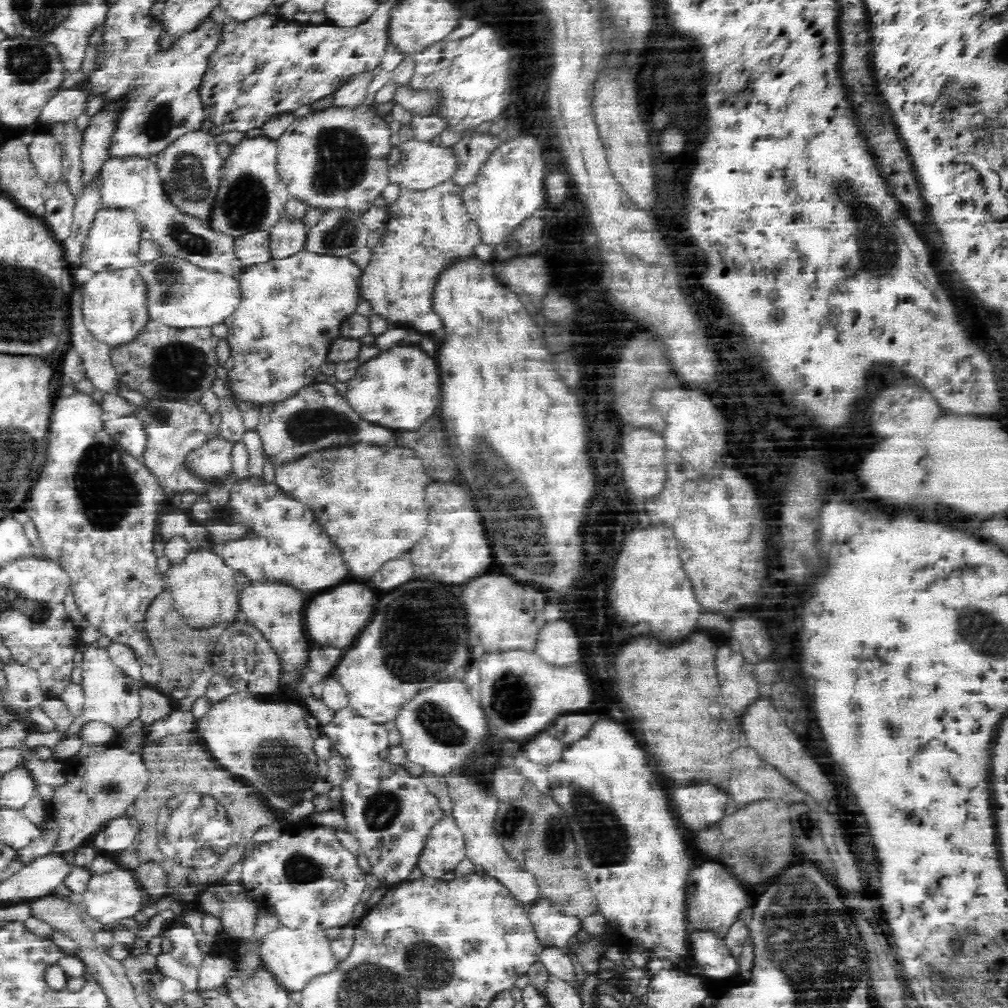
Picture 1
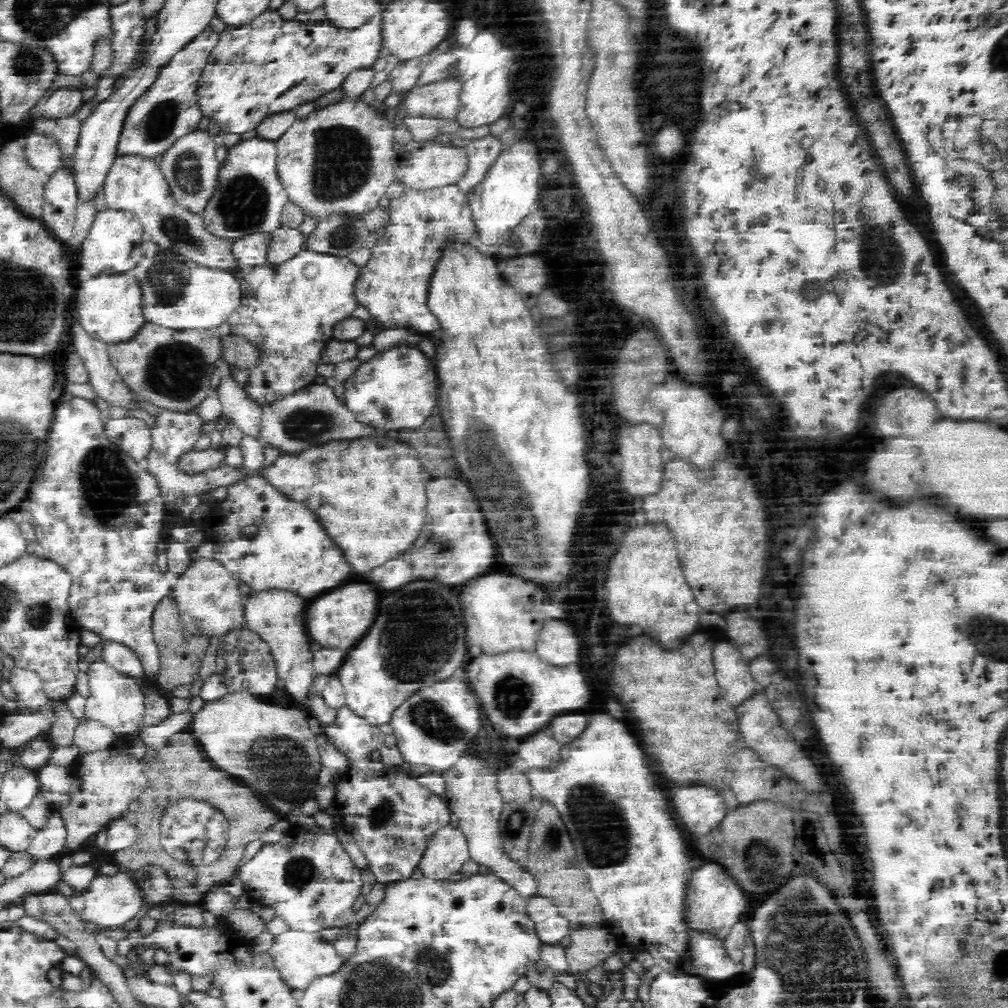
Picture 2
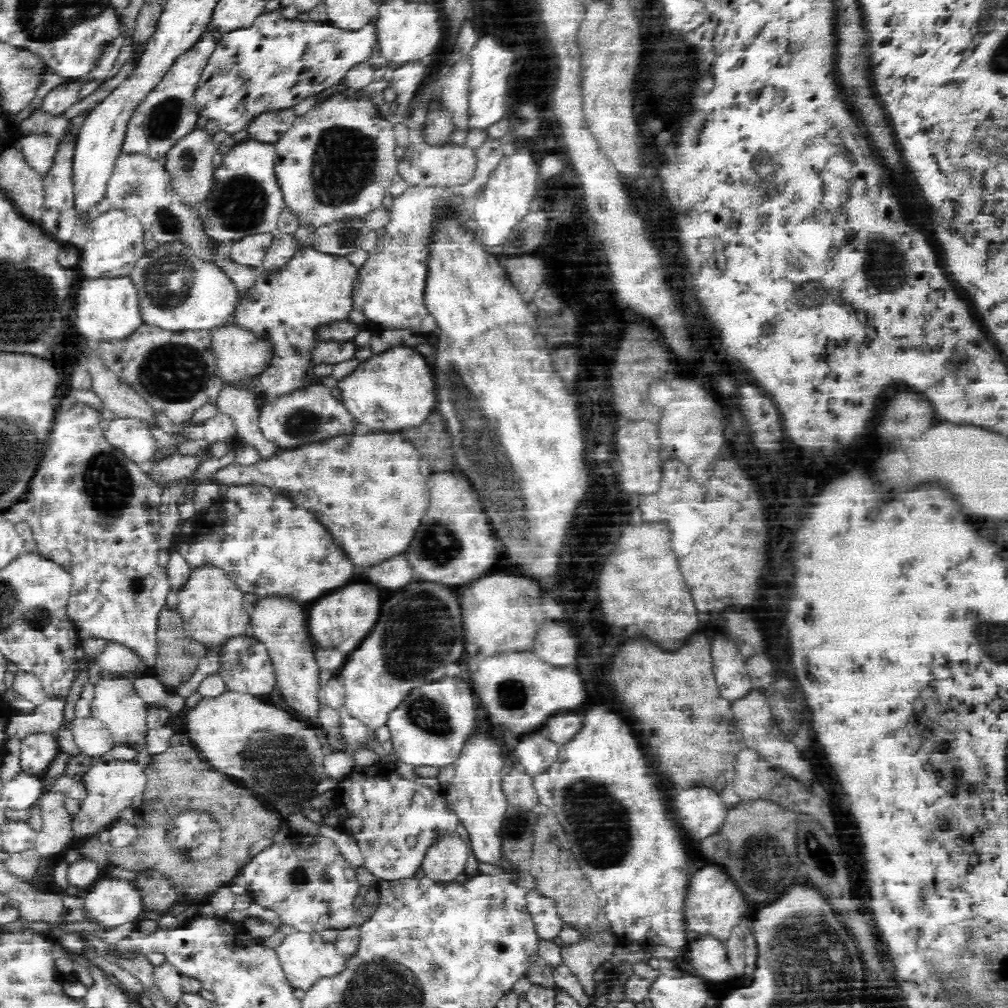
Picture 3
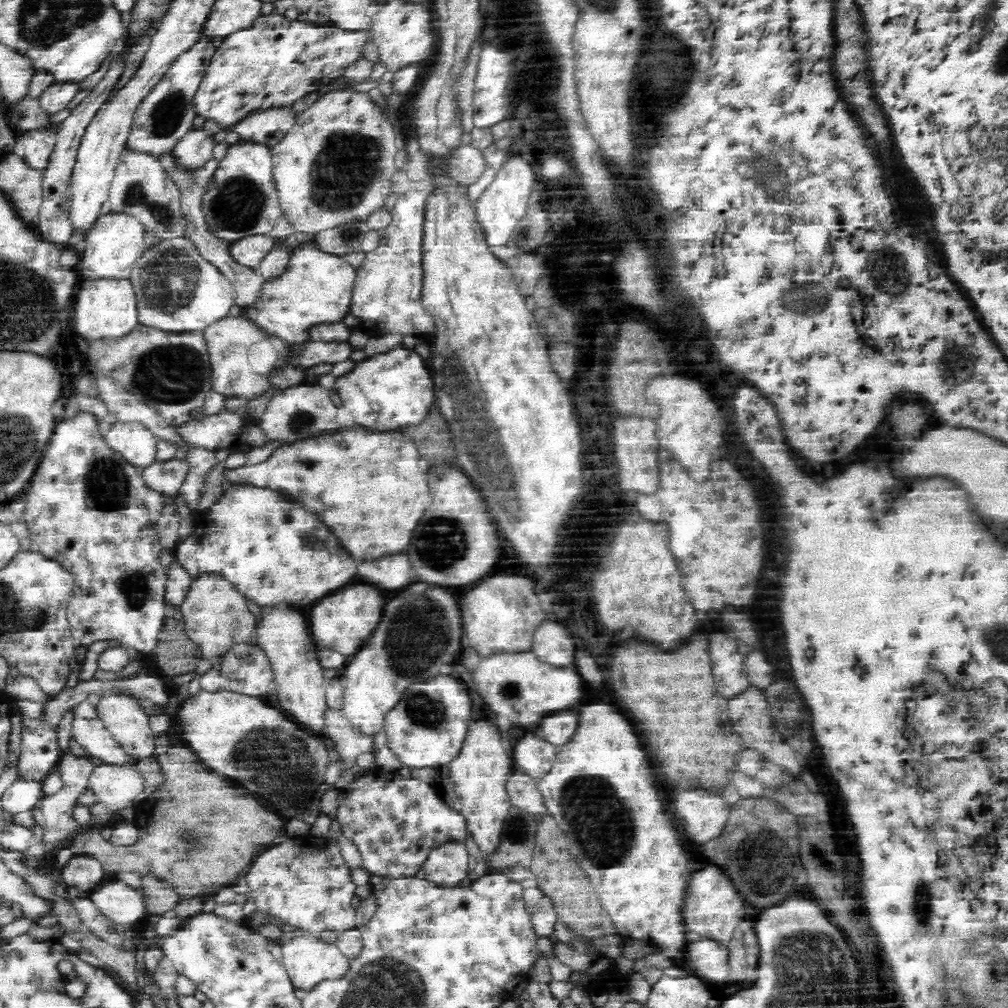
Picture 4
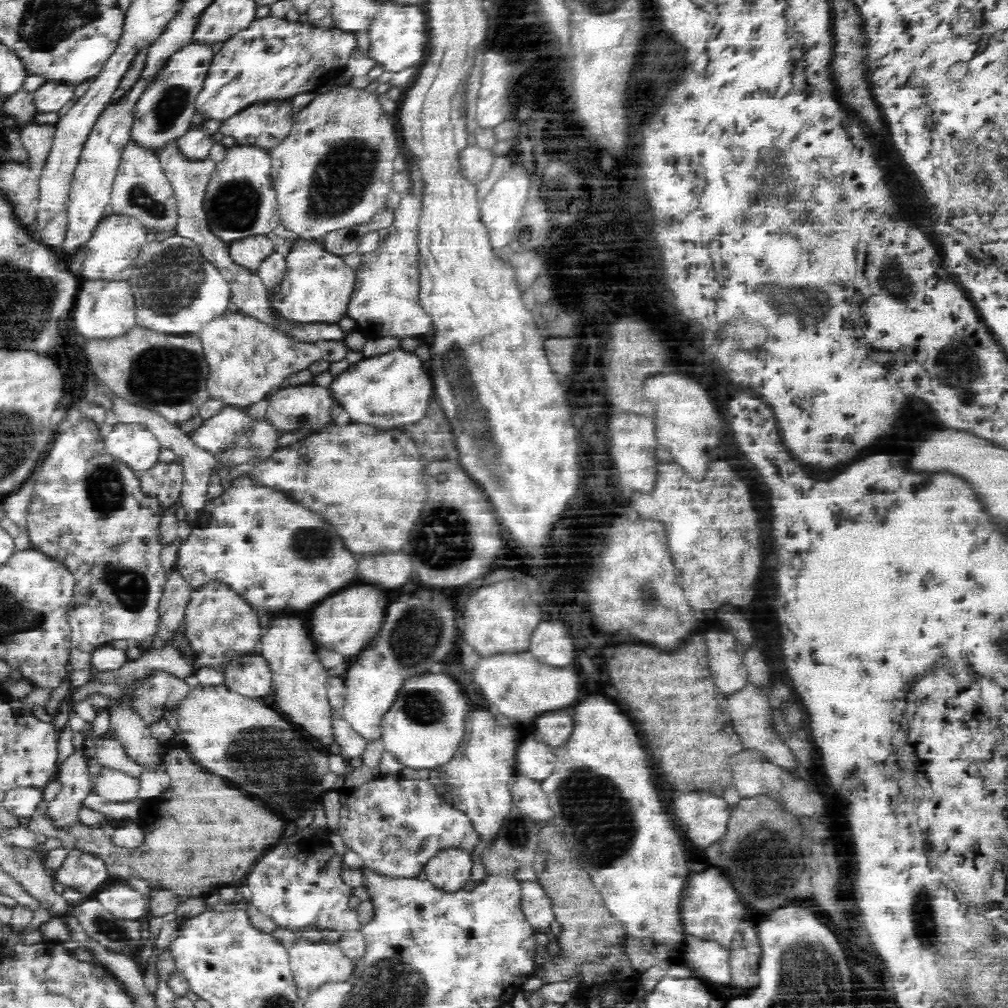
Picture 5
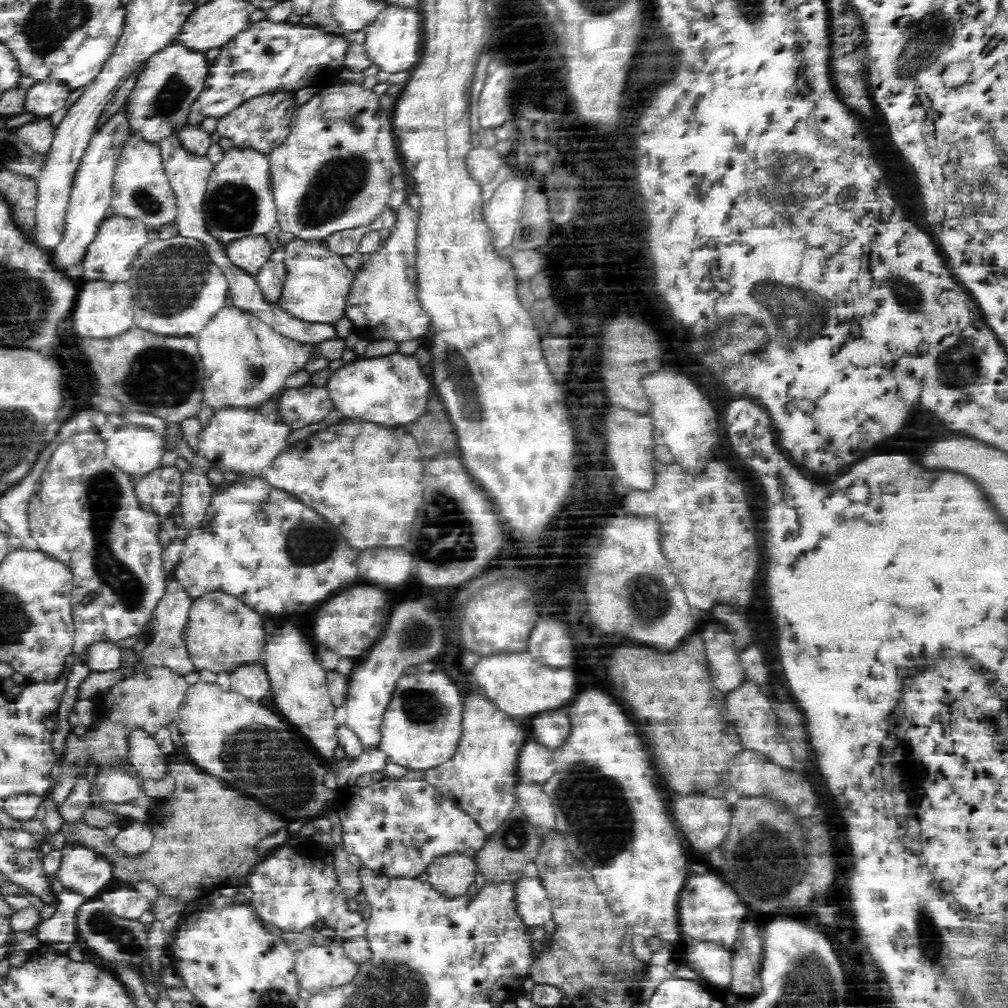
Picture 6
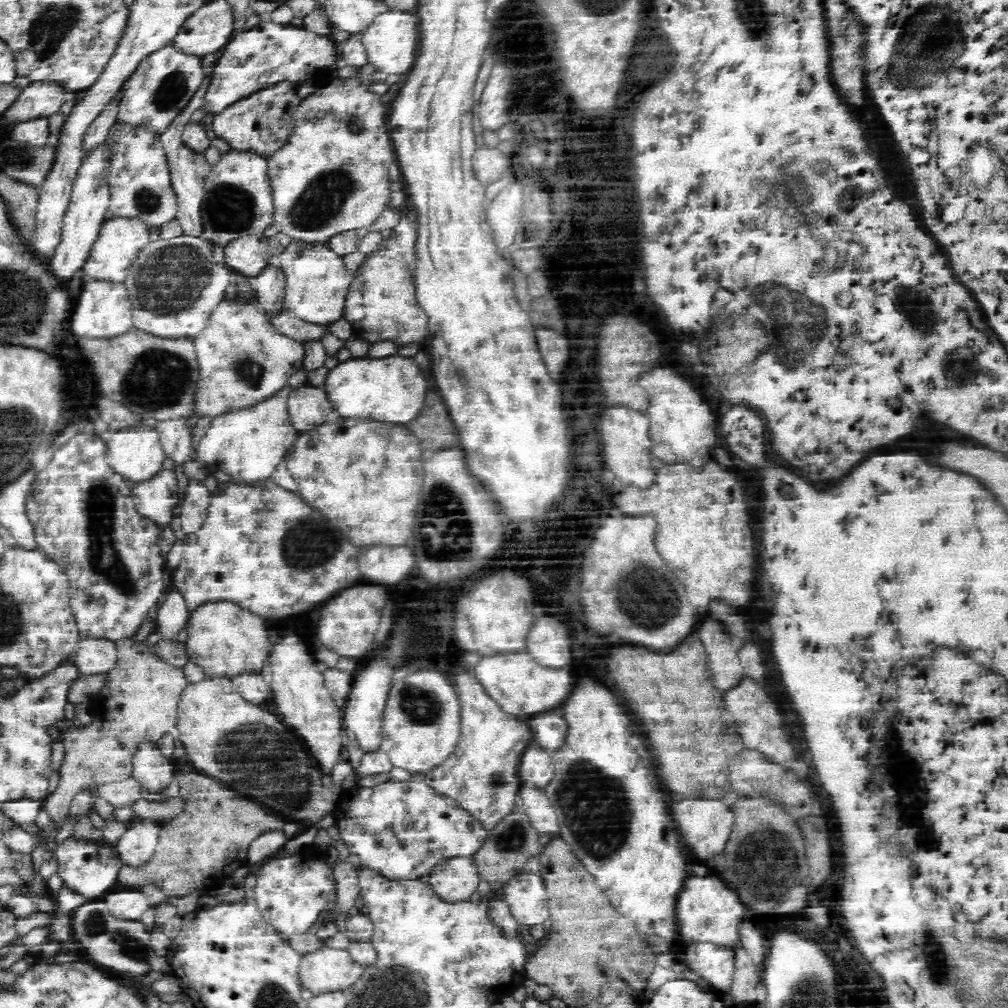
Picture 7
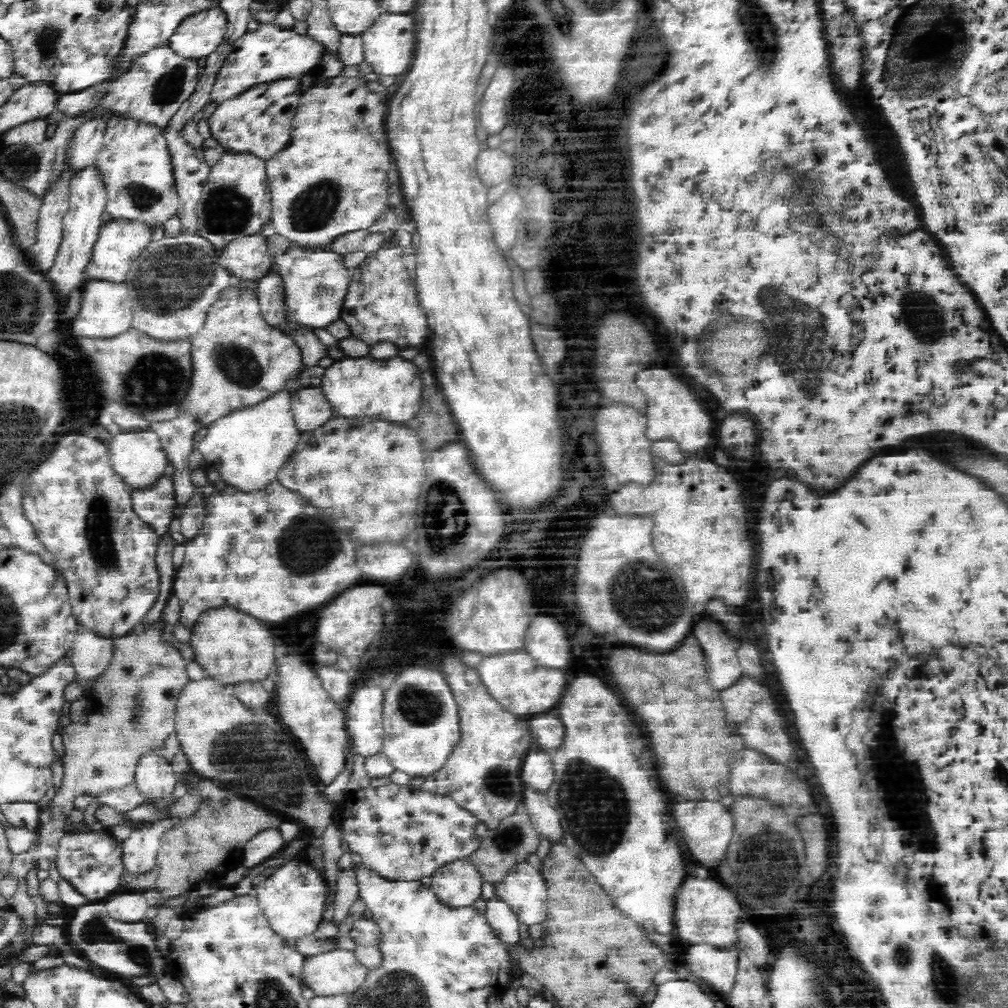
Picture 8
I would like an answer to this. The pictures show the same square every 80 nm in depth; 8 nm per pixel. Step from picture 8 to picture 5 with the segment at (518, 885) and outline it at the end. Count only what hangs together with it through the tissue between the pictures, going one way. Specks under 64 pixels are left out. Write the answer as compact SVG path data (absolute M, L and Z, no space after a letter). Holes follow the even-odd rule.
M524 881L521 885L520 901L526 920L535 933L548 934L550 922L555 919L551 899L537 881Z

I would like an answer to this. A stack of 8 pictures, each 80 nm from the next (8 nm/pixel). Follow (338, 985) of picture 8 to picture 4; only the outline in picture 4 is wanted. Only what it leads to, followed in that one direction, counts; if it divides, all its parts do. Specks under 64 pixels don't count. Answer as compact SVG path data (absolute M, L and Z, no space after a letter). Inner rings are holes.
M298 933L290 938L286 944L281 945L281 953L287 975L294 988L309 991L321 980L334 980L344 976L349 967L350 960L346 958L337 947L337 943L327 943L318 935Z

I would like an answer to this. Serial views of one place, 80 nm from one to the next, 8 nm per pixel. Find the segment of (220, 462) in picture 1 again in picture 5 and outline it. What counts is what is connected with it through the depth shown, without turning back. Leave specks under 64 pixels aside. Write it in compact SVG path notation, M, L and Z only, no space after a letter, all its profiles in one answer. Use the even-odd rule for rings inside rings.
M158 461L139 474L140 487L146 495L158 497L162 508L168 510L179 500L183 485L183 466L175 461Z

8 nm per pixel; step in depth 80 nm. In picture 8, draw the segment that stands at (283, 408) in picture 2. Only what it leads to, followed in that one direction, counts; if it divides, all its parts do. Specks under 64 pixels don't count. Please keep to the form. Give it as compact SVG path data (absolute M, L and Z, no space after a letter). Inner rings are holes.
M302 387L291 392L291 413L301 433L320 428L333 417L332 407L321 387Z

